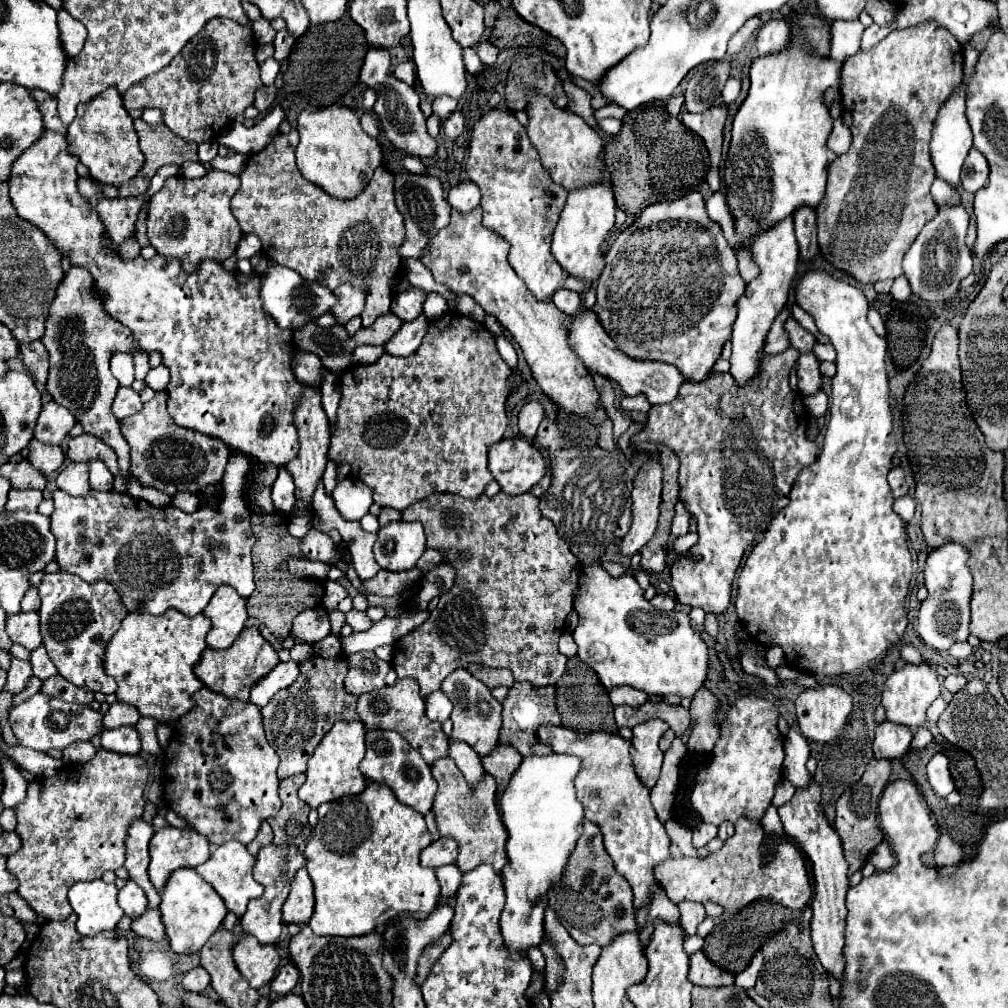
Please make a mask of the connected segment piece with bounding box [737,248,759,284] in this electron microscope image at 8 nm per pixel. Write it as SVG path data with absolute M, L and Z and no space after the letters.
M745 248L737 250L737 264L739 264L739 274L745 280L745 284L749 284L759 274L759 270L755 268L755 264L751 264L751 256L747 256Z

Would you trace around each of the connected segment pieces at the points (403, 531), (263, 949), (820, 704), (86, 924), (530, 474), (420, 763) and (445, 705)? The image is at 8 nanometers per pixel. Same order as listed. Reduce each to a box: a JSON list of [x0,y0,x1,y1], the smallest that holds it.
[[373,522,425,570],[233,936,279,990],[795,684,853,742],[69,880,123,936],[489,436,547,496],[361,730,437,814],[425,692,453,724]]

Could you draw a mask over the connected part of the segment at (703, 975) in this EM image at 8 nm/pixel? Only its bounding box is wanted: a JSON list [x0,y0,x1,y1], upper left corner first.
[689,952,735,988]

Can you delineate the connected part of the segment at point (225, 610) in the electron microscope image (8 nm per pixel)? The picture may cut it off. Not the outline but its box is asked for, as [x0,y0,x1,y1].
[203,584,247,650]

